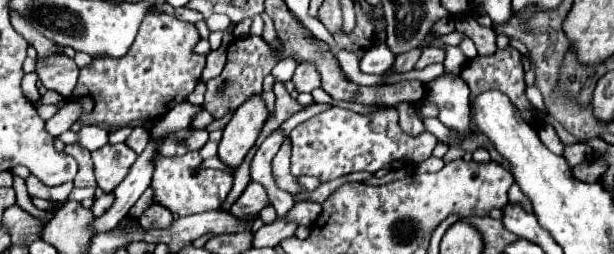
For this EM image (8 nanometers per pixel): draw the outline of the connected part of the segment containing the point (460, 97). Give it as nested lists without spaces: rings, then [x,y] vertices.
[[[442,75],[426,85],[426,99],[440,107],[438,119],[448,129],[456,131],[460,141],[464,141],[470,135],[468,93],[470,89],[462,81],[462,77]]]

